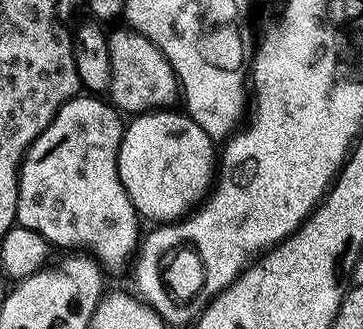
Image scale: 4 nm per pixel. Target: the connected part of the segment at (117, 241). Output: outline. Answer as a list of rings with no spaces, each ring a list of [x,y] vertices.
[[[98,95],[71,96],[63,100],[50,126],[30,144],[18,171],[17,224],[36,231],[51,246],[79,245],[103,270],[122,269],[131,264],[140,245],[140,214],[118,174],[118,152],[124,132],[123,114]]]

